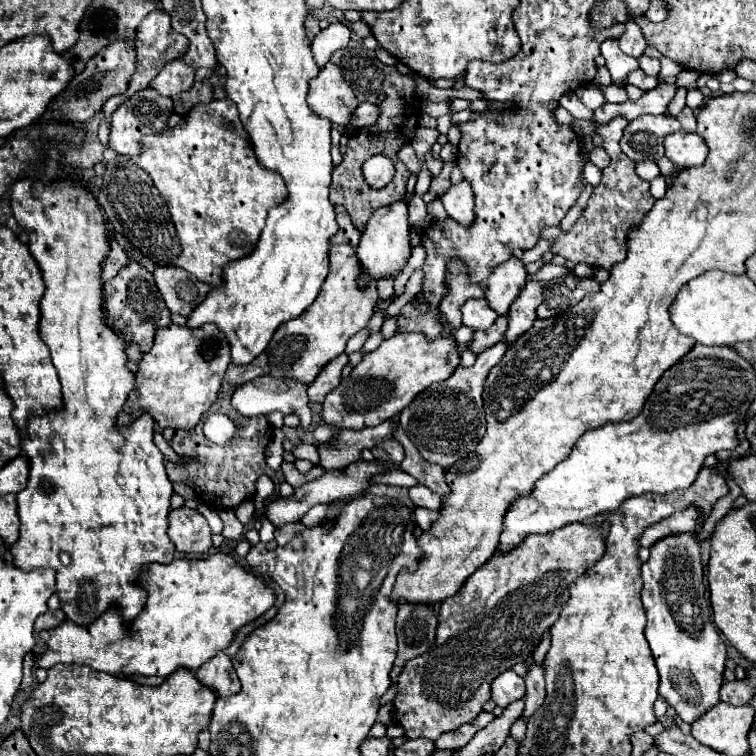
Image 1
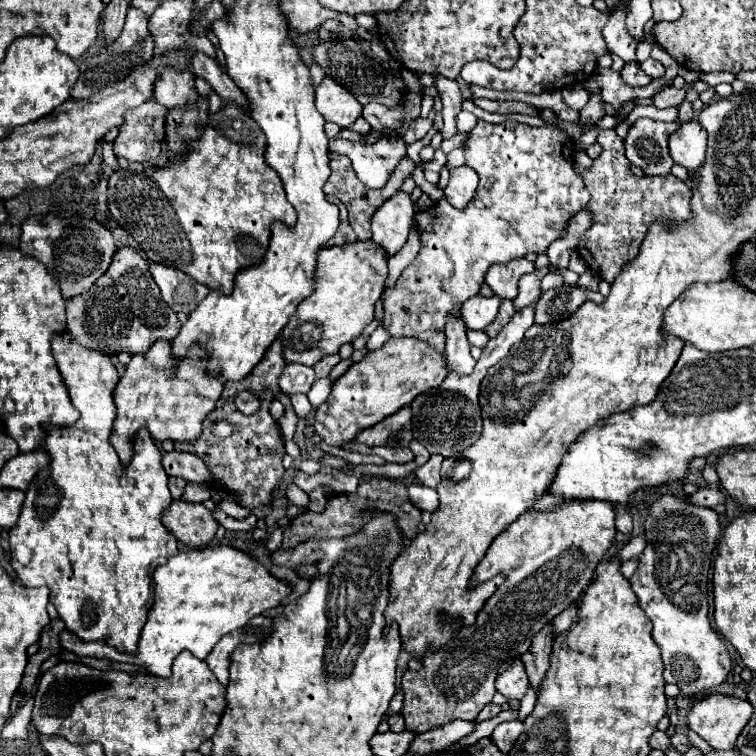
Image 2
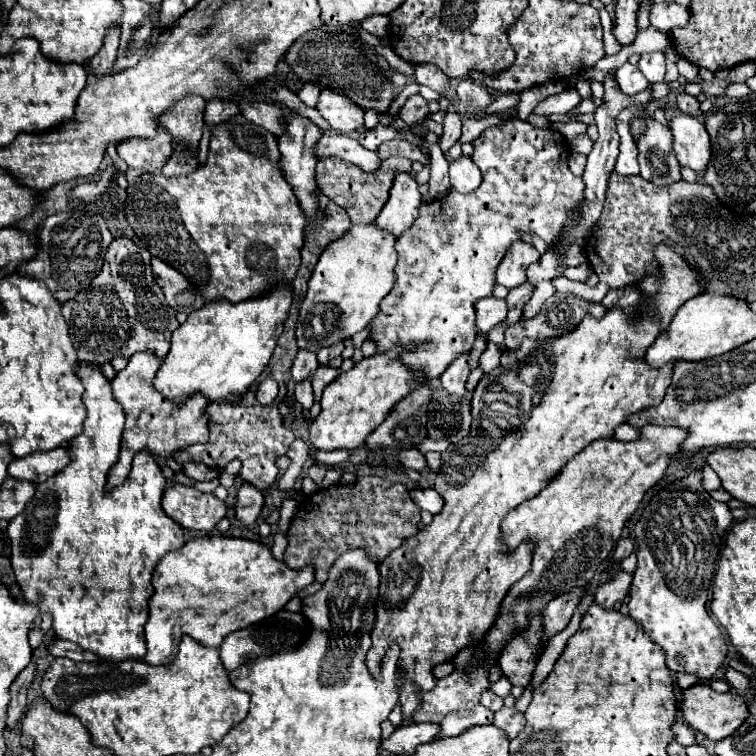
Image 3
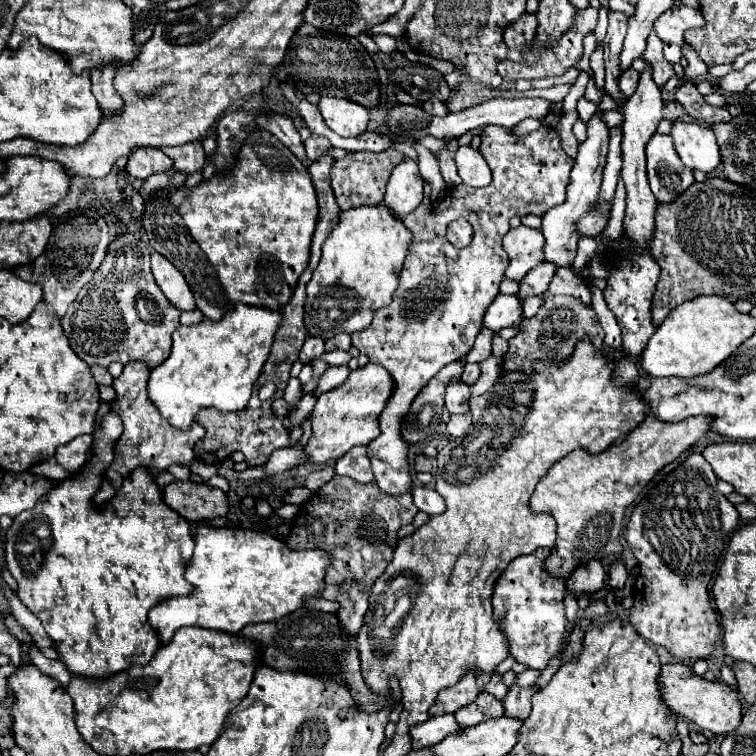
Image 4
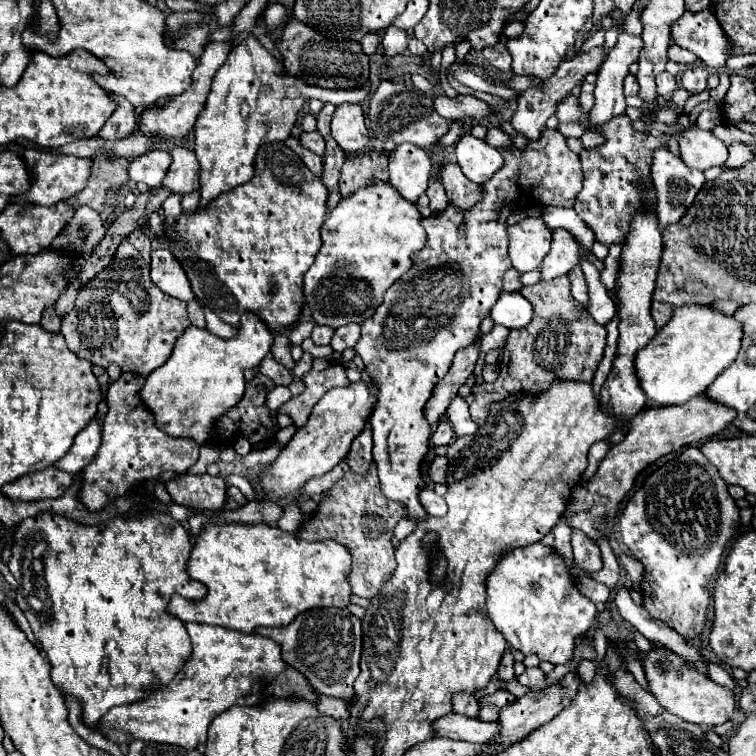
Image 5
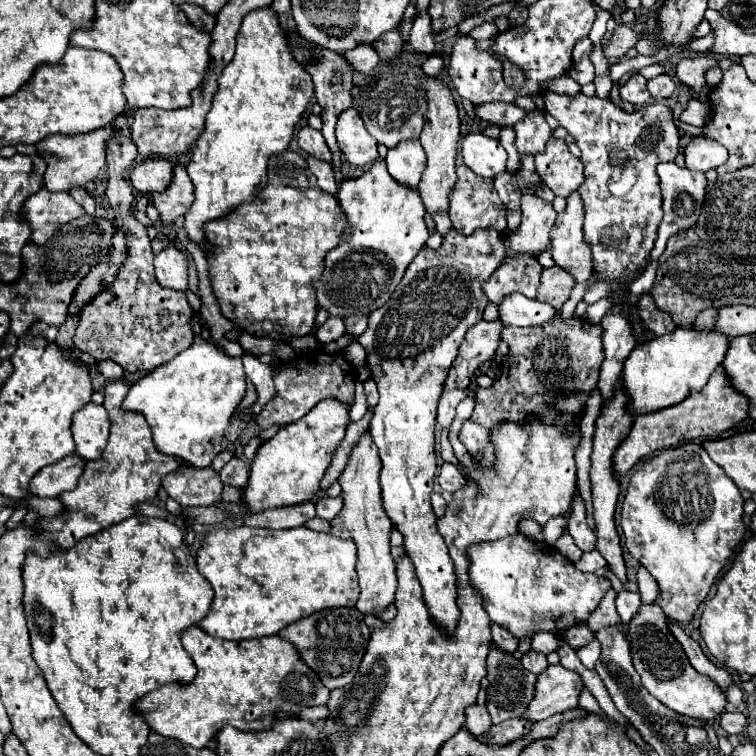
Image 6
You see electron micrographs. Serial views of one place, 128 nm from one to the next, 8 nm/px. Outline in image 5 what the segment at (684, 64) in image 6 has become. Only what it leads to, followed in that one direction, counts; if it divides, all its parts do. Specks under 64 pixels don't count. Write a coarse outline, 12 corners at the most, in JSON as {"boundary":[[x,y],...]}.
{"boundary":[[702,62],[686,66],[682,86],[690,92],[706,88],[708,70]]}

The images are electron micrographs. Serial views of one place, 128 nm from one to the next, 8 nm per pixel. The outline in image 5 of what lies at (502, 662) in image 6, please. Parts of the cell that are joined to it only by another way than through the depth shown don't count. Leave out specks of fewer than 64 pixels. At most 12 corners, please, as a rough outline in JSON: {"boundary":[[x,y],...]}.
{"boundary":[[504,688],[478,700],[480,720],[496,722],[516,696]]}

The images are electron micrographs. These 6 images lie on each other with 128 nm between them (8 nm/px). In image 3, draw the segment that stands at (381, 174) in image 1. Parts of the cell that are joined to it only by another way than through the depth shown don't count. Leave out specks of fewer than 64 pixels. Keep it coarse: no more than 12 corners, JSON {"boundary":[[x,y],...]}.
{"boundary":[[324,132],[316,158],[340,158],[374,172],[378,154],[352,136]]}

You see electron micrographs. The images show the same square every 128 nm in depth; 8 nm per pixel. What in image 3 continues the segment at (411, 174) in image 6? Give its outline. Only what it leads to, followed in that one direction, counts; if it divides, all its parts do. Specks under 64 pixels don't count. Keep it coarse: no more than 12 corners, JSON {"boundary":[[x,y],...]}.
{"boundary":[[414,176],[394,178],[376,224],[400,236],[422,204]]}

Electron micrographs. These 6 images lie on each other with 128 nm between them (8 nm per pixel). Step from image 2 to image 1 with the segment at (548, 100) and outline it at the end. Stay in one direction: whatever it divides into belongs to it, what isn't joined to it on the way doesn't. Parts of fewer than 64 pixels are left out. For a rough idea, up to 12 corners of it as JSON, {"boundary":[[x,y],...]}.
{"boundary":[[574,120],[600,136],[610,164],[586,210],[552,252],[610,270],[628,252],[628,234],[656,198],[634,172],[620,138],[628,120]]}

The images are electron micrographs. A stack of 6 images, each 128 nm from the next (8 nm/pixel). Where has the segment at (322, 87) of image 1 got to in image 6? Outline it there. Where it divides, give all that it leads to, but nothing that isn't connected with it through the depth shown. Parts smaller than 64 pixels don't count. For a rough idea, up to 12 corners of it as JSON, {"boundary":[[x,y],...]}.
{"boundary":[[356,108],[338,116],[336,138],[346,162],[368,166],[378,144]]}

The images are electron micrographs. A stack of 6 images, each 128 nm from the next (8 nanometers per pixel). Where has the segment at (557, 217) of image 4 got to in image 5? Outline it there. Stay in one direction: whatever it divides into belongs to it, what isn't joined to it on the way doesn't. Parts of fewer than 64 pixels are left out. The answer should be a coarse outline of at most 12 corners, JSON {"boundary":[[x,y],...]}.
{"boundary":[[618,34],[598,72],[592,124],[626,112],[622,82],[640,38]]}

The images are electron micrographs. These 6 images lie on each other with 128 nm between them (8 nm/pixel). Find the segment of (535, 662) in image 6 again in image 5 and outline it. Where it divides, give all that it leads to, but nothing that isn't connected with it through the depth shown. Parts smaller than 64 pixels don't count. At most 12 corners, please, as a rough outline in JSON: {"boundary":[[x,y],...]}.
{"boundary":[[538,666],[526,668],[518,682],[530,690],[546,686]]}

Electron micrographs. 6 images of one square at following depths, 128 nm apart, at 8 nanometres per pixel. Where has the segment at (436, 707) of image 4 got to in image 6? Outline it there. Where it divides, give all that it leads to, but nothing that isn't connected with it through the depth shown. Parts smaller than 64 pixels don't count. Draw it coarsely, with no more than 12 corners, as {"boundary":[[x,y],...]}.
{"boundary":[[478,704],[466,712],[466,728],[478,740],[492,728],[488,710]]}

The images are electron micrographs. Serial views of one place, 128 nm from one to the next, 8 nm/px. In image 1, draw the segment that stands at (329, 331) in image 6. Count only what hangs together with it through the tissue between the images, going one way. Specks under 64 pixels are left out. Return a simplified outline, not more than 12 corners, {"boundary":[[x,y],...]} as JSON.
{"boundary":[[262,376],[236,388],[242,416],[298,414],[308,430],[306,384]]}

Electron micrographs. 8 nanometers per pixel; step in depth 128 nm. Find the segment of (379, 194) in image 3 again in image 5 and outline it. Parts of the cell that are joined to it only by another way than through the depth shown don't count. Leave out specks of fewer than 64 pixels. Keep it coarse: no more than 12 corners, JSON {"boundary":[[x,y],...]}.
{"boundary":[[388,152],[348,156],[340,194],[388,180]]}

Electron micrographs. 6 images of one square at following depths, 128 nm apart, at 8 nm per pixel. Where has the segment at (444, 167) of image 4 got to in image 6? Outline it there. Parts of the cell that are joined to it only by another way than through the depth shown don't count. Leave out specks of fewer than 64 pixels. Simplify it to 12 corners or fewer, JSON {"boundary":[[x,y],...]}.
{"boundary":[[460,164],[450,192],[452,226],[504,232],[506,208],[494,180]]}

